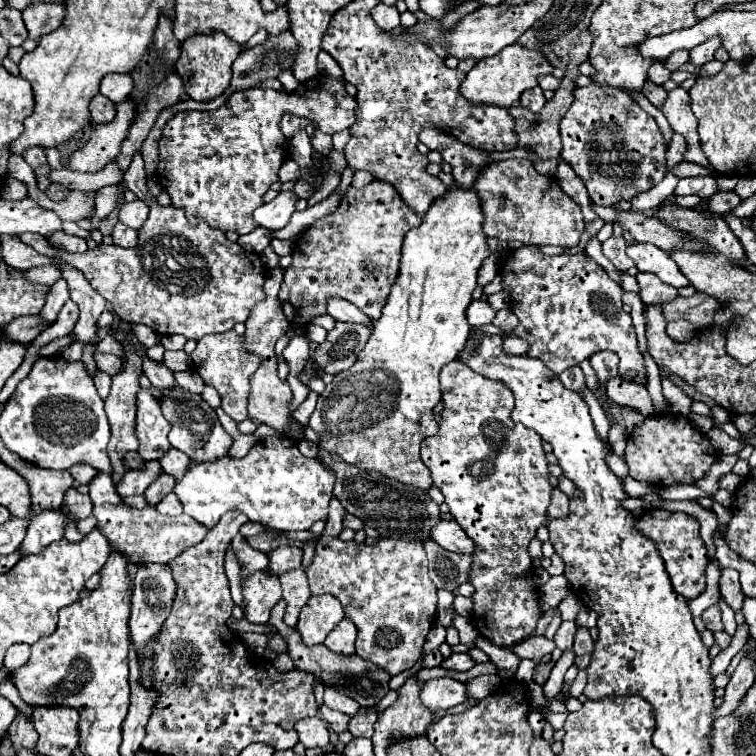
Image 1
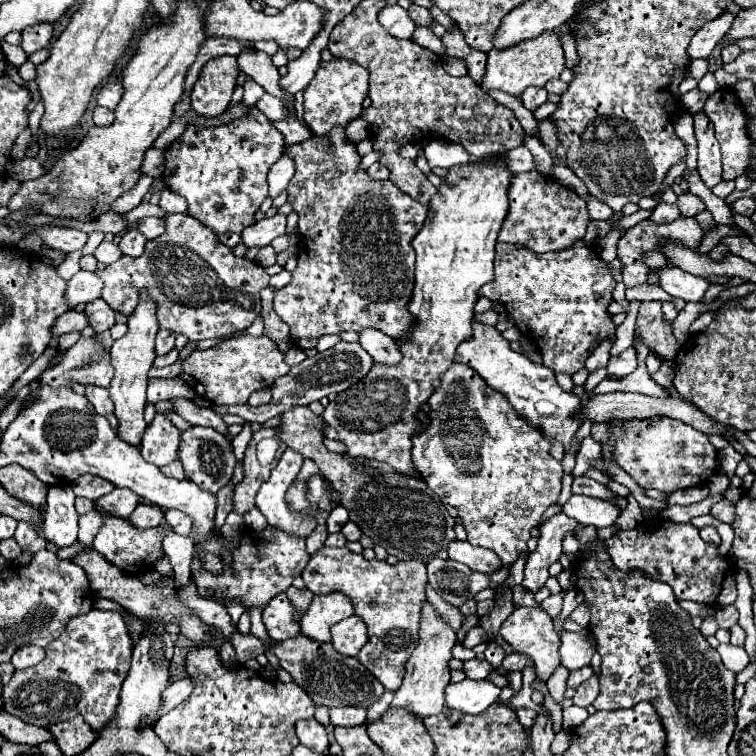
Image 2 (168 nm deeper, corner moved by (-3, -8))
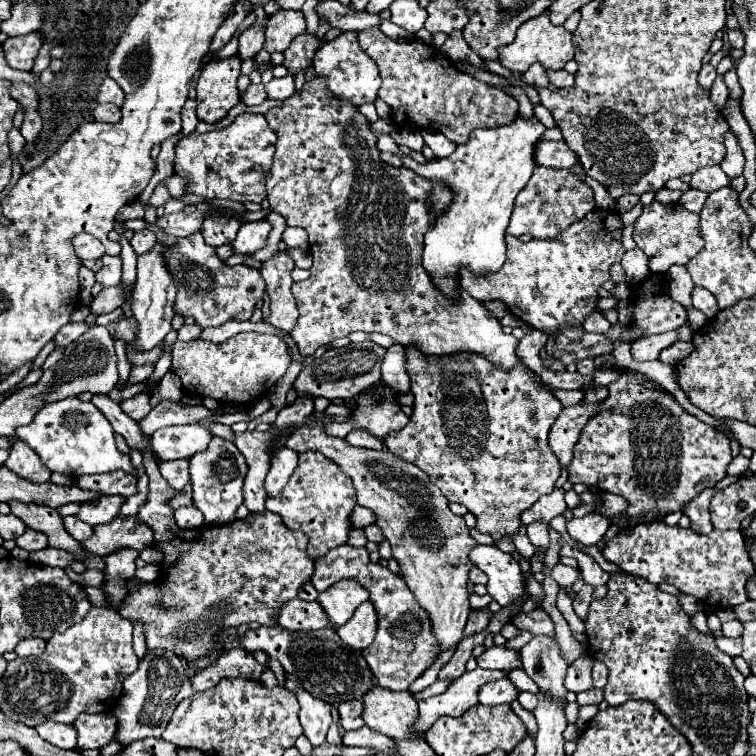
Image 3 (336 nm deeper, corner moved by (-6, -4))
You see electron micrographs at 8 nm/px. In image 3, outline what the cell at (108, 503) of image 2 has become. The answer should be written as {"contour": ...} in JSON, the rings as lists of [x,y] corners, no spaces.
{"contour":[[[118,495],[99,496],[92,501],[82,503],[78,517],[86,521],[88,525],[98,525],[98,523],[108,523],[120,513],[120,505],[126,499]]]}

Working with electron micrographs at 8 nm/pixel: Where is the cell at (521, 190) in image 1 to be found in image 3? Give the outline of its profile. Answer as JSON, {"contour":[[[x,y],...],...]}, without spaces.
{"contour":[[[536,167],[528,185],[518,193],[514,213],[506,229],[508,235],[520,237],[530,233],[534,239],[556,239],[568,225],[580,221],[596,207],[592,189],[574,177],[568,169],[546,169]]]}

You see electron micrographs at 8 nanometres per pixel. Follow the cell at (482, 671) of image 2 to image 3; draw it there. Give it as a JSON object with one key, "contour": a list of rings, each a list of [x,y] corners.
{"contour":[[[498,645],[486,649],[476,661],[478,661],[478,667],[482,667],[482,669],[508,669],[508,671],[512,671],[516,667],[522,667],[516,651],[510,651],[510,649],[498,647]]]}

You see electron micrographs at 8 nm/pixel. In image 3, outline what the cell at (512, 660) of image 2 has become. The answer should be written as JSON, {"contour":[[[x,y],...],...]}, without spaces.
{"contour":[[[476,667],[474,671],[466,671],[464,675],[454,679],[452,685],[442,695],[420,701],[420,721],[416,723],[416,731],[426,733],[440,715],[452,715],[452,717],[462,715],[464,709],[470,709],[472,705],[478,703],[478,689],[484,683],[506,677],[508,673],[484,671],[480,667]]]}

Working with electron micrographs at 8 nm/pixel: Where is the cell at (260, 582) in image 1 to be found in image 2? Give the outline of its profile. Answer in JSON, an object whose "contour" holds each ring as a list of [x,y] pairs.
{"contour":[[[285,593],[273,597],[273,601],[263,609],[263,623],[273,641],[301,635],[301,625],[295,619],[295,607]]]}

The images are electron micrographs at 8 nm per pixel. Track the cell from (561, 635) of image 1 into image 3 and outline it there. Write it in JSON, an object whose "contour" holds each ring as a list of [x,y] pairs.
{"contour":[[[584,585],[578,593],[576,593],[576,597],[574,597],[574,613],[584,621],[584,615],[586,615],[586,611],[588,611],[588,605],[592,603],[592,591],[594,591],[594,587],[590,587],[590,585]]]}

